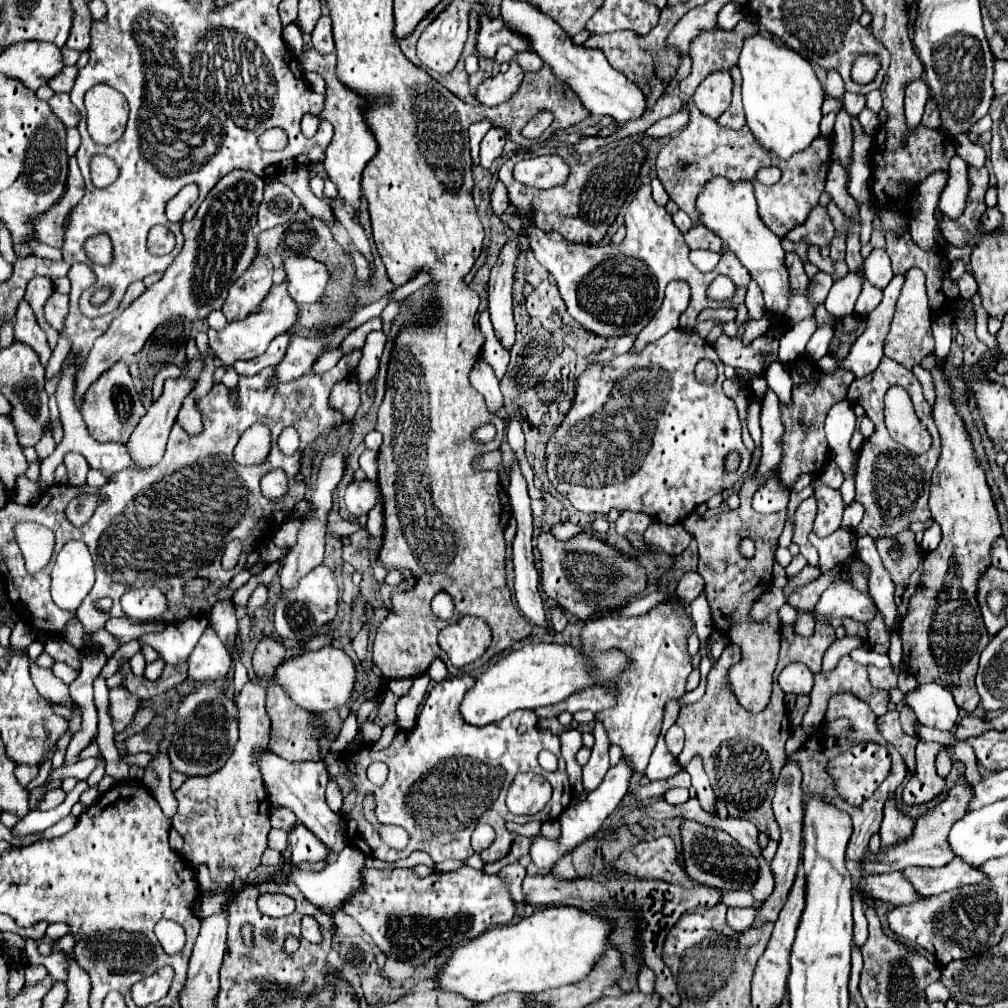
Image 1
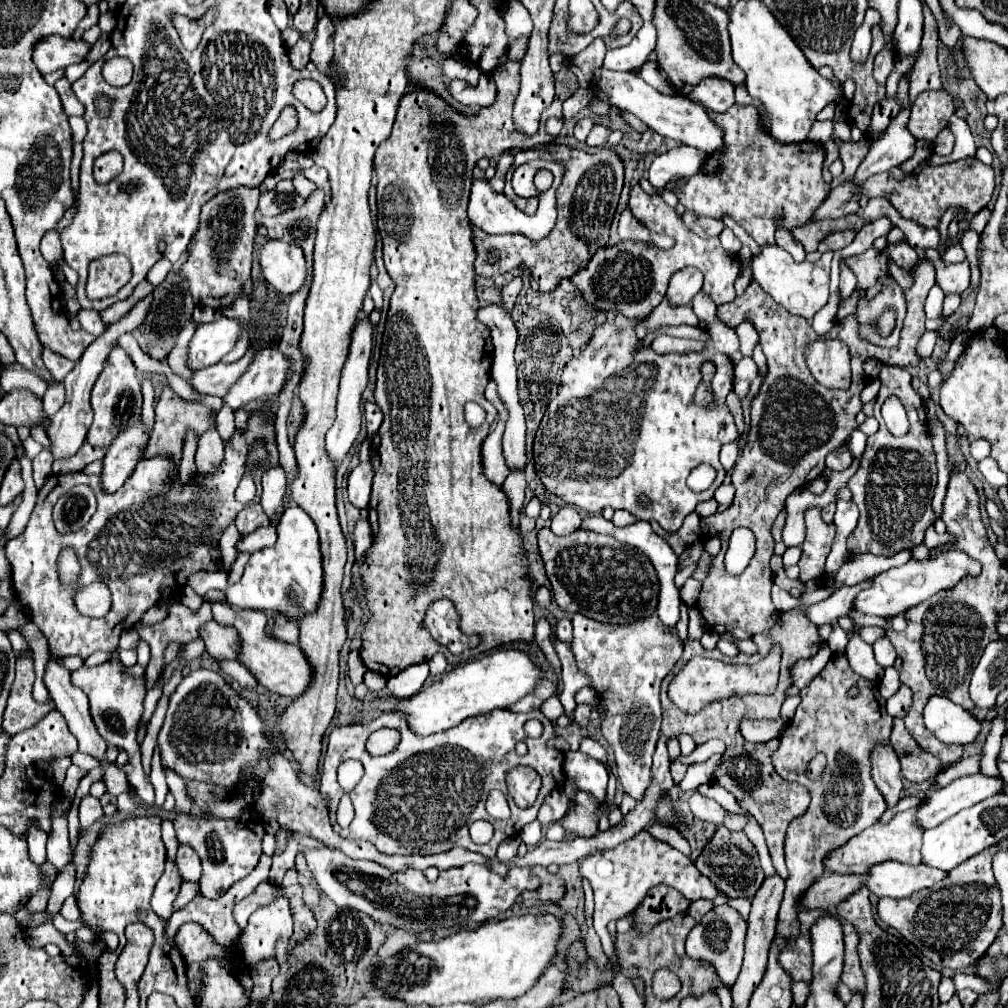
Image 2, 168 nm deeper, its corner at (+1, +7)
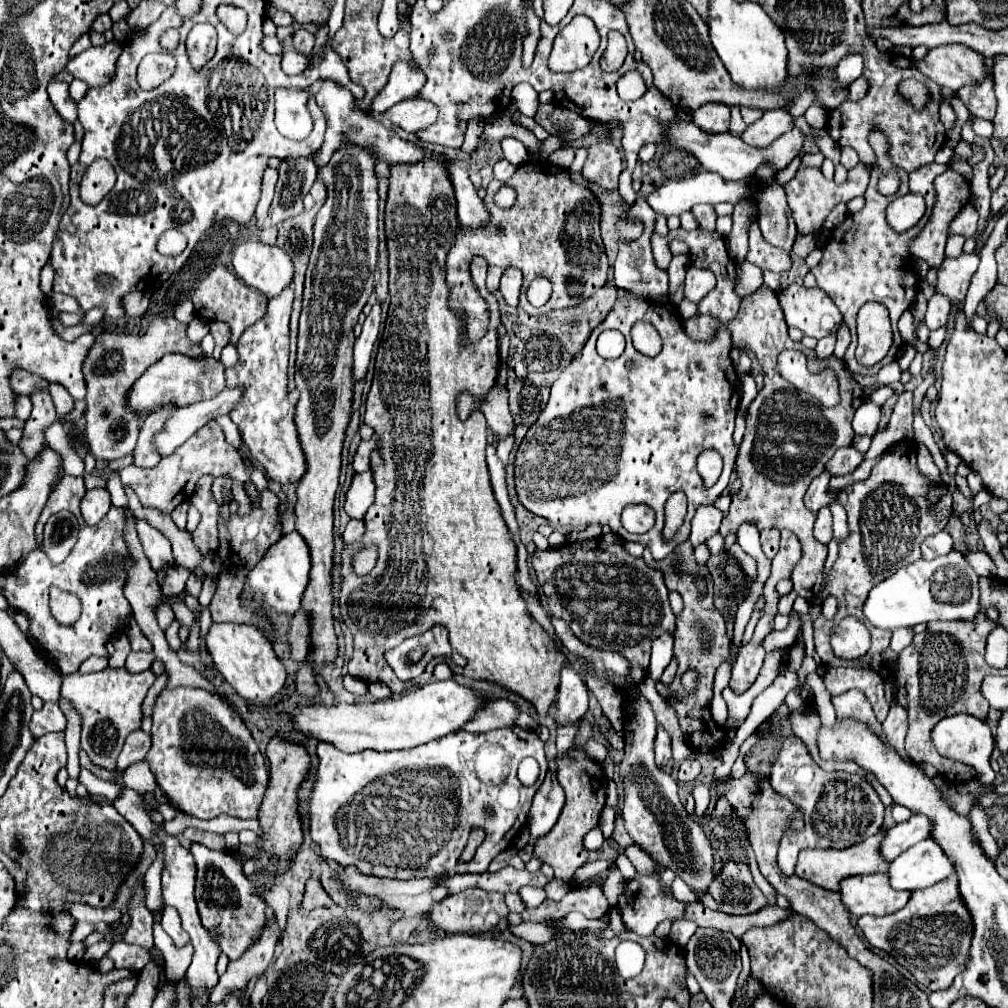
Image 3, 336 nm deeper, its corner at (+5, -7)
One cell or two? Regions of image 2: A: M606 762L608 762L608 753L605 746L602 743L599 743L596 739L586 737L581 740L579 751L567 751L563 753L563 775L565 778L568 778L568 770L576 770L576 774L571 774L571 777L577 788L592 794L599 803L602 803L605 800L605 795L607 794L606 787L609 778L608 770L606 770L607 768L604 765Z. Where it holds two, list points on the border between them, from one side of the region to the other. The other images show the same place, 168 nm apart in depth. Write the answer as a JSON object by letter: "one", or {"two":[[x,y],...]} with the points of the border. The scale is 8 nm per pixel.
{"A":{"two":[[579,751],[598,759],[603,764]]}}

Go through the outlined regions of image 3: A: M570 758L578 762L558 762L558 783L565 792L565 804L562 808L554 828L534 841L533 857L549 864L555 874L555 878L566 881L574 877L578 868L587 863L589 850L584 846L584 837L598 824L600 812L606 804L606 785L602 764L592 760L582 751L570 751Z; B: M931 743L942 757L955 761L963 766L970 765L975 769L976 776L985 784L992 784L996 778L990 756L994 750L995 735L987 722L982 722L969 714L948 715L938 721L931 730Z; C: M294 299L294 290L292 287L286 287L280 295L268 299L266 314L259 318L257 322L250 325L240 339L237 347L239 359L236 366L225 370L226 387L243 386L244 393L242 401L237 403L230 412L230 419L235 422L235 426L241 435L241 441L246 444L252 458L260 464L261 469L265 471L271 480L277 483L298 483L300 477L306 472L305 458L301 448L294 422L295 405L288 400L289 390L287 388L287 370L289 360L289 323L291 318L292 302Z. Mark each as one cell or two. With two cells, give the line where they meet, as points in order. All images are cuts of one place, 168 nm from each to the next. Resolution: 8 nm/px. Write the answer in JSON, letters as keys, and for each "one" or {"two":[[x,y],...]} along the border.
{"A":"one","B":"one","C":"one"}

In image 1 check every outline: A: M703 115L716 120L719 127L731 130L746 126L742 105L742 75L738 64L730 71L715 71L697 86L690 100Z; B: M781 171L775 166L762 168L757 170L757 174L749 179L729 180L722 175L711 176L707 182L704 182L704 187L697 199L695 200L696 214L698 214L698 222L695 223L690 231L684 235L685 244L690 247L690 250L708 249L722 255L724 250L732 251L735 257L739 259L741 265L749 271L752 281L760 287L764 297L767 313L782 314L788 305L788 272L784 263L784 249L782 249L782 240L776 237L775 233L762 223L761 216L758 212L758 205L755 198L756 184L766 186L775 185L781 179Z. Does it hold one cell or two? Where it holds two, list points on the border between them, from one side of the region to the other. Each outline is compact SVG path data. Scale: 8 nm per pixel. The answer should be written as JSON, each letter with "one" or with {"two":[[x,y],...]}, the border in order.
{"A":{"two":[[729,71],[731,77],[731,100],[729,106],[716,120]]},"B":{"two":[[697,223],[710,230],[725,248]]}}

